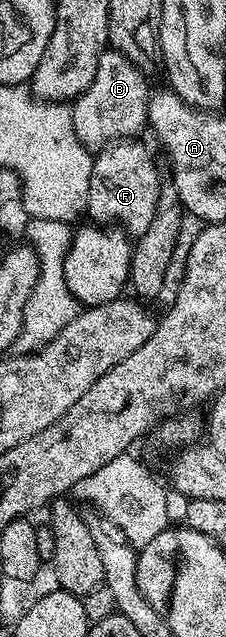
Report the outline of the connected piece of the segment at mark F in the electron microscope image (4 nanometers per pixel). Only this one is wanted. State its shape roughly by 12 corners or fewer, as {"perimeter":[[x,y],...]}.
{"perimeter":[[142,140],[97,151],[88,214],[137,236],[163,179]]}

